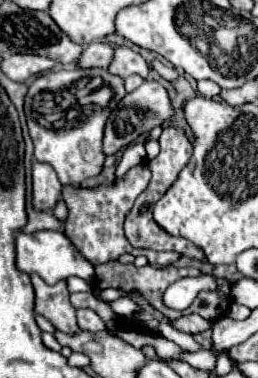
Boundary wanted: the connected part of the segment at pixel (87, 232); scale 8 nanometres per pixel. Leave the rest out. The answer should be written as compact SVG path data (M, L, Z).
M138 164L112 184L98 184L94 188L64 186L62 198L70 210L64 232L72 240L76 250L84 258L88 258L94 266L104 264L108 260L116 260L124 252L134 254L134 256L142 254L148 258L148 262L152 266L170 266L182 258L180 254L174 254L174 252L156 252L156 250L146 250L146 248L134 248L134 246L130 246L130 242L126 242L124 218L132 210L132 204L138 198L138 194L142 194L142 190L146 190L148 184L150 184L150 168L148 168L148 164Z

